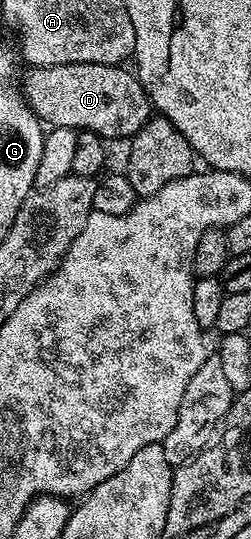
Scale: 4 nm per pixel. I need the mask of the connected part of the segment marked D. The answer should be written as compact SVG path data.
M108 64L36 66L21 75L20 89L32 112L47 127L91 130L103 140L129 140L152 117L152 107L137 73L129 74L126 69L125 65Z

